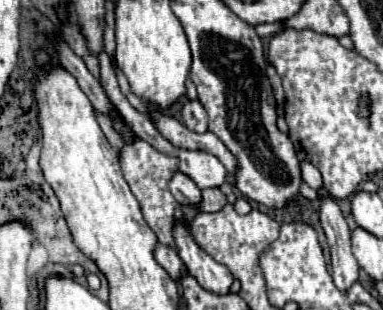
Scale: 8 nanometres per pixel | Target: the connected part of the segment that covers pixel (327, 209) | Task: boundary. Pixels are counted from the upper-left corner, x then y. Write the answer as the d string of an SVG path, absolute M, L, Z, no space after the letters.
M331 197L321 199L321 227L331 249L333 281L343 293L347 293L349 287L357 281L359 265L351 253L351 231L347 227L347 221Z

